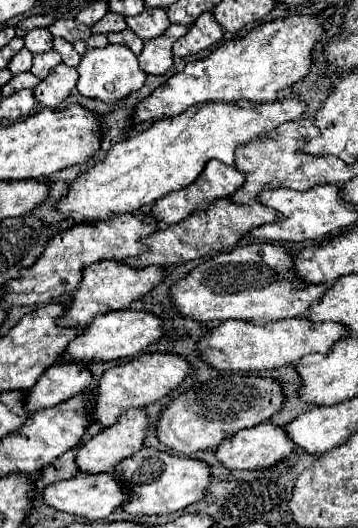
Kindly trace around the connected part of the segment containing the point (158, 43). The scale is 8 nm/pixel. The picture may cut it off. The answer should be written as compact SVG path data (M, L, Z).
M171 25L161 37L155 37L153 41L147 41L141 55L139 55L139 67L147 75L163 75L173 65L173 53L171 47L177 39L181 39L187 33L185 25Z

